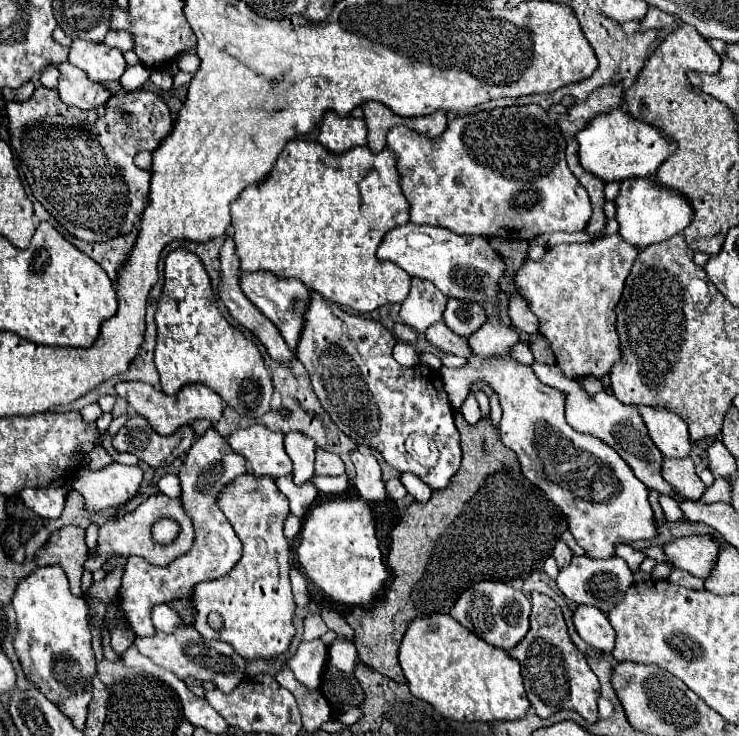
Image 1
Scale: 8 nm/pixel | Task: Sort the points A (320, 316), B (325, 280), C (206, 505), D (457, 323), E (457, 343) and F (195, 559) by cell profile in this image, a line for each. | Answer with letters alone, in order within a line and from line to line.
A
B
C F
D
E

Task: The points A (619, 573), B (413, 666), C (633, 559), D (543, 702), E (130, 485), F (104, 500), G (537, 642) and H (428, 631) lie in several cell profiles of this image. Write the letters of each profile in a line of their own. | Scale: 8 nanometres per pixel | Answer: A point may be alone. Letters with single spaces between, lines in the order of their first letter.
A
B H
C
D G
E F

